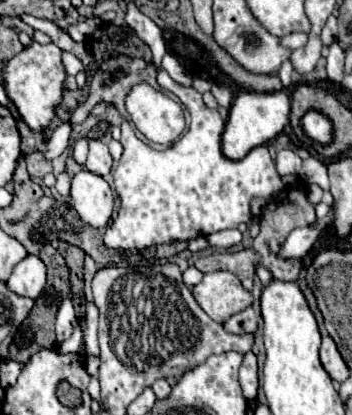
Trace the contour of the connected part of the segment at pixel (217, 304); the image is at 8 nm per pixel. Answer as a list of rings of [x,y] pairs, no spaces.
[[[211,271],[203,275],[203,281],[193,287],[193,297],[201,309],[219,323],[225,323],[231,315],[247,309],[253,303],[249,291],[229,271]]]

